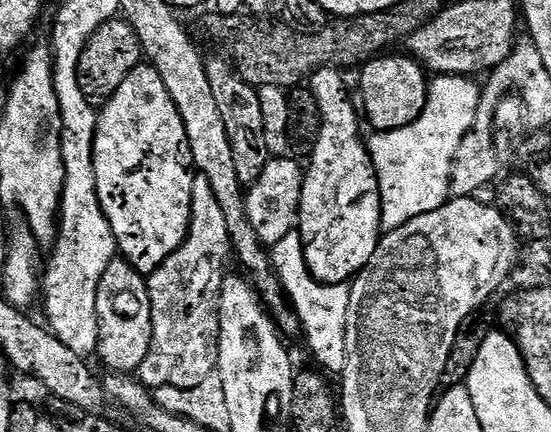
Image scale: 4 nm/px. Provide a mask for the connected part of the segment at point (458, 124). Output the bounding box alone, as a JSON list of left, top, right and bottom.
[367,75,481,231]

